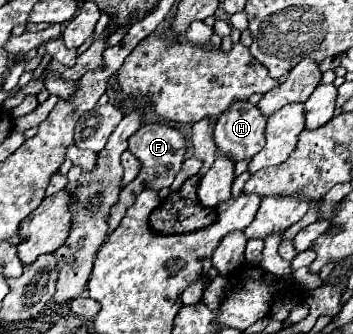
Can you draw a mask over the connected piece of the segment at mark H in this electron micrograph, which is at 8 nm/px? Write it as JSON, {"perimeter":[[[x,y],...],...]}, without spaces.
{"perimeter":[[[234,101],[218,119],[216,119],[216,129],[214,129],[214,141],[218,145],[220,153],[226,153],[234,161],[242,159],[252,159],[266,143],[264,139],[264,129],[266,129],[266,117],[260,113],[256,105],[250,101]]]}

